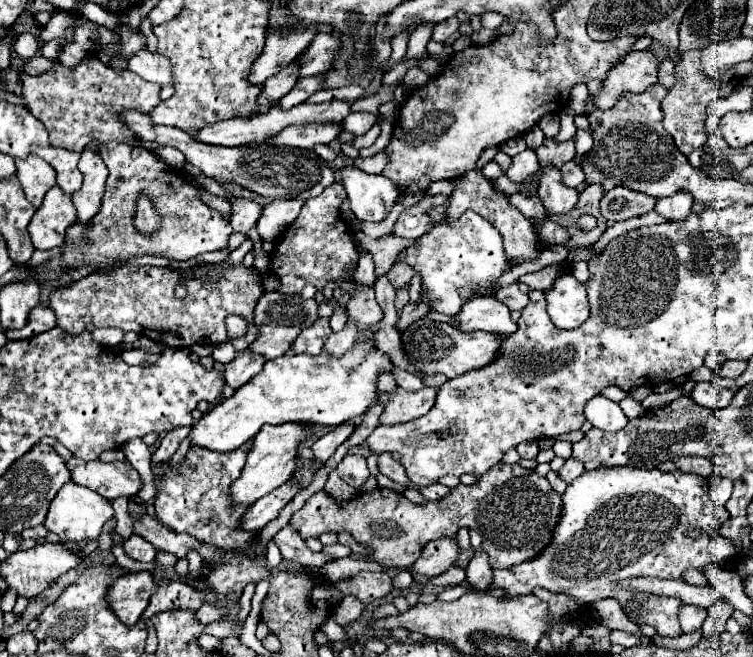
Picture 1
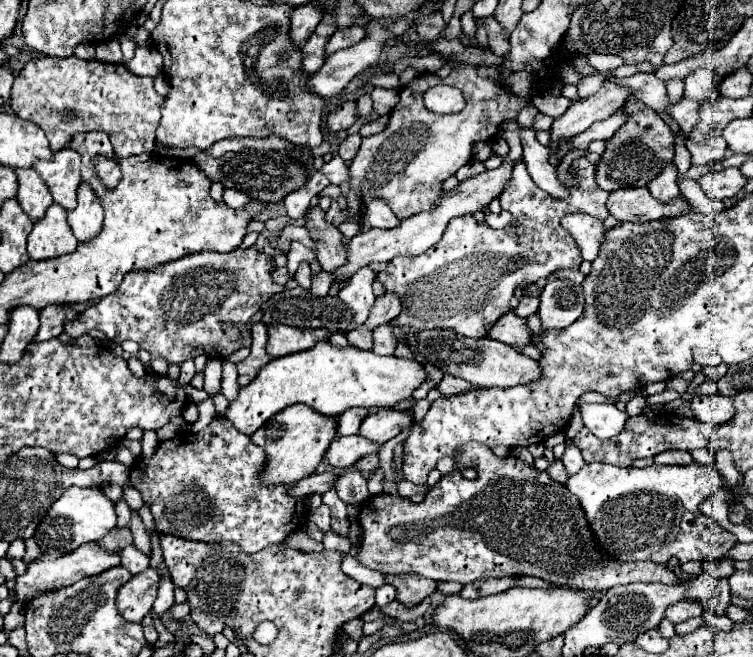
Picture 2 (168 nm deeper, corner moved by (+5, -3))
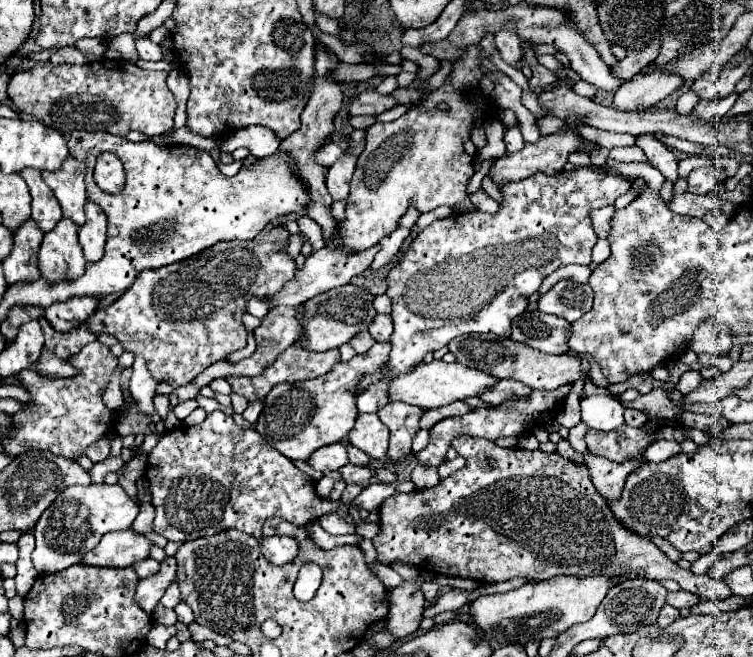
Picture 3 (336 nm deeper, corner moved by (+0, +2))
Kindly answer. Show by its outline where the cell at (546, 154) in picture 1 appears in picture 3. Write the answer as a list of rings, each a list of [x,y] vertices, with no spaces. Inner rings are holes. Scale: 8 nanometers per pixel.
[[[661,69],[635,75],[631,81],[617,89],[613,105],[621,111],[645,111],[669,97],[673,91],[681,89],[683,81],[685,79],[681,75]]]

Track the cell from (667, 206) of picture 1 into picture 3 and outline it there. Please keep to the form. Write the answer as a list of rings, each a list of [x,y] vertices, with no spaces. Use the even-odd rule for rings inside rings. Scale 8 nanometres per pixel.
[[[637,135],[635,141],[637,147],[641,147],[653,167],[657,167],[665,179],[675,181],[677,179],[677,159],[671,153],[667,145],[663,145],[655,135]]]

